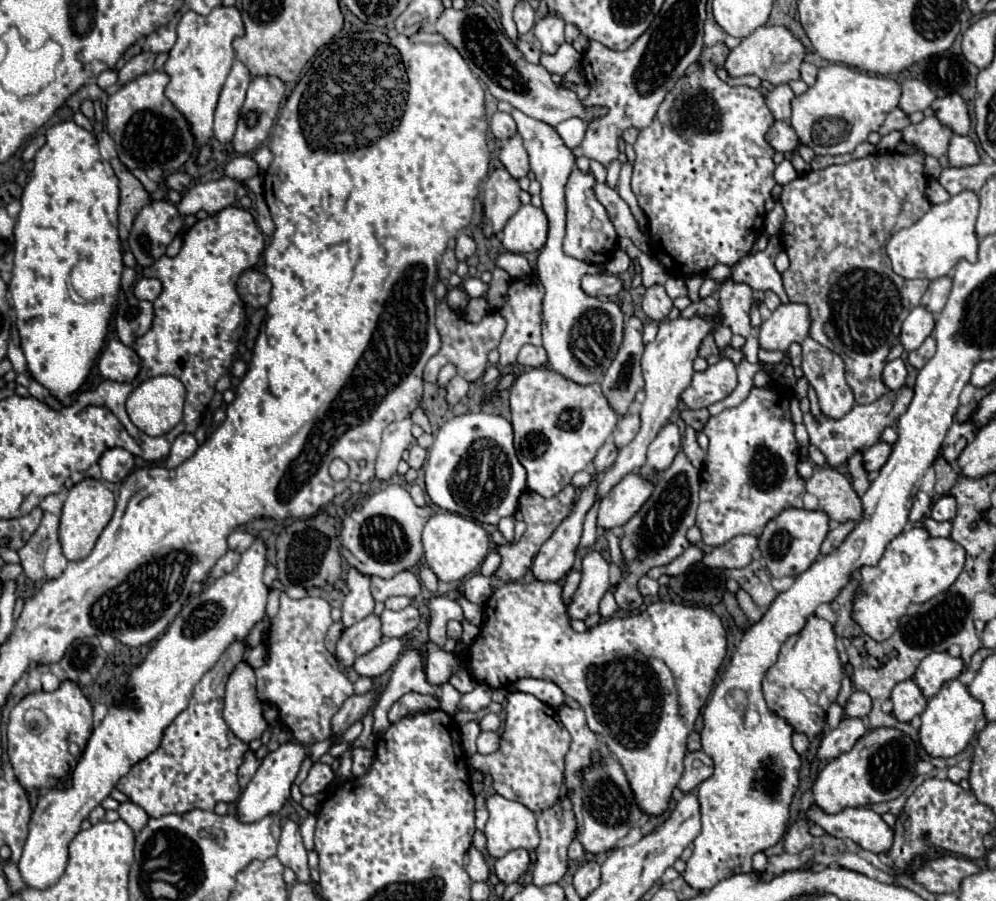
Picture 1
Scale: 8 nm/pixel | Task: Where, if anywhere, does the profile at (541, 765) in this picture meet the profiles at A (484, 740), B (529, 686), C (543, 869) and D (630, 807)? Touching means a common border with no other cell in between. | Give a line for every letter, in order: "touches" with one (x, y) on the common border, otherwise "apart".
A: touches (495, 750)
B: touches (535, 697)
C: touches (548, 807)
D: touches (569, 744)

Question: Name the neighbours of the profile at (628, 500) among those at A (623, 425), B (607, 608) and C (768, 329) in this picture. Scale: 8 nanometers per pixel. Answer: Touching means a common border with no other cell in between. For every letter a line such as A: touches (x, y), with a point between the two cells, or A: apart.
A: apart
B: apart
C: apart

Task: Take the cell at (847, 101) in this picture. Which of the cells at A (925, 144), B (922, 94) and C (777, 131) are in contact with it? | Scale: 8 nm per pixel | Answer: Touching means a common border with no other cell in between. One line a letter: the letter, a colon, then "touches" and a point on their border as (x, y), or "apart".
A: apart
B: touches (901, 92)
C: touches (794, 130)

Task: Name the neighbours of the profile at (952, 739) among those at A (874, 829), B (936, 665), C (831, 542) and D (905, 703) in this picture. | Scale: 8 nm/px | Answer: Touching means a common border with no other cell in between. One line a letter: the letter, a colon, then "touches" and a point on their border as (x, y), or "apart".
A: apart
B: touches (941, 687)
C: apart
D: touches (925, 707)

